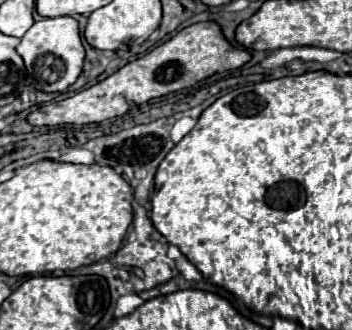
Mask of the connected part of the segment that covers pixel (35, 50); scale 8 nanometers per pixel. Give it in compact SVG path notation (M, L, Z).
M53 17L53 19L39 19L33 27L21 37L17 45L17 53L23 57L27 73L31 77L31 85L41 91L61 93L69 85L73 85L81 73L85 49L81 43L79 27L73 17Z

